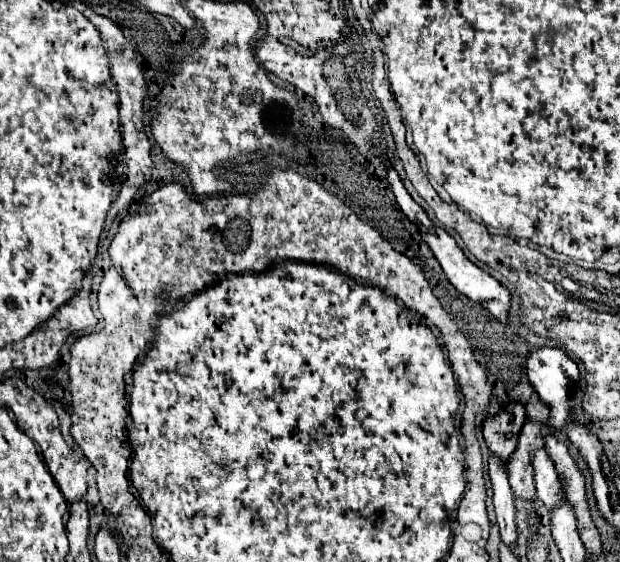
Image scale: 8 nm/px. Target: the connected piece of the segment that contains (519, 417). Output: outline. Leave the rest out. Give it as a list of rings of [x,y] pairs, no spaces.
[[[508,402],[502,406],[502,410],[494,416],[488,416],[484,420],[482,432],[488,448],[502,460],[508,460],[508,456],[518,446],[518,434],[526,422],[526,408],[520,406],[520,402]]]

